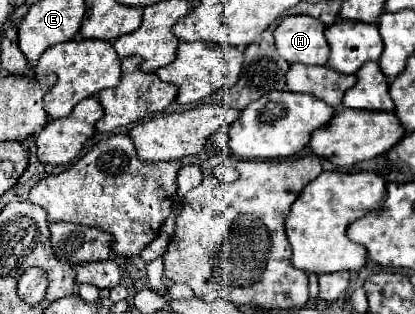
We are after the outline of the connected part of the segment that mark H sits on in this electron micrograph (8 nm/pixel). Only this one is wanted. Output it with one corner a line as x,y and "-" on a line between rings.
285,16
281,24
275,28
275,44
281,58
289,64
325,65
329,58
329,44
325,38
325,26
311,16

